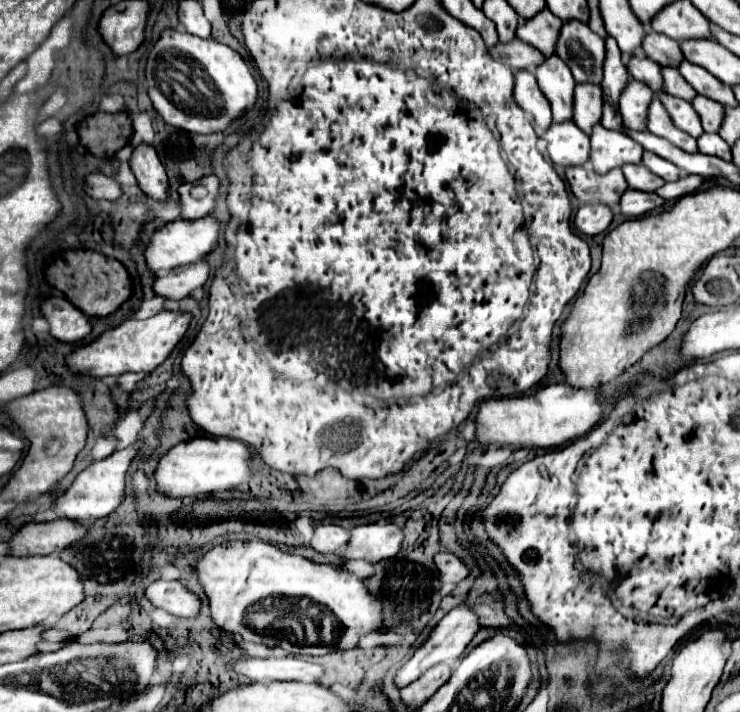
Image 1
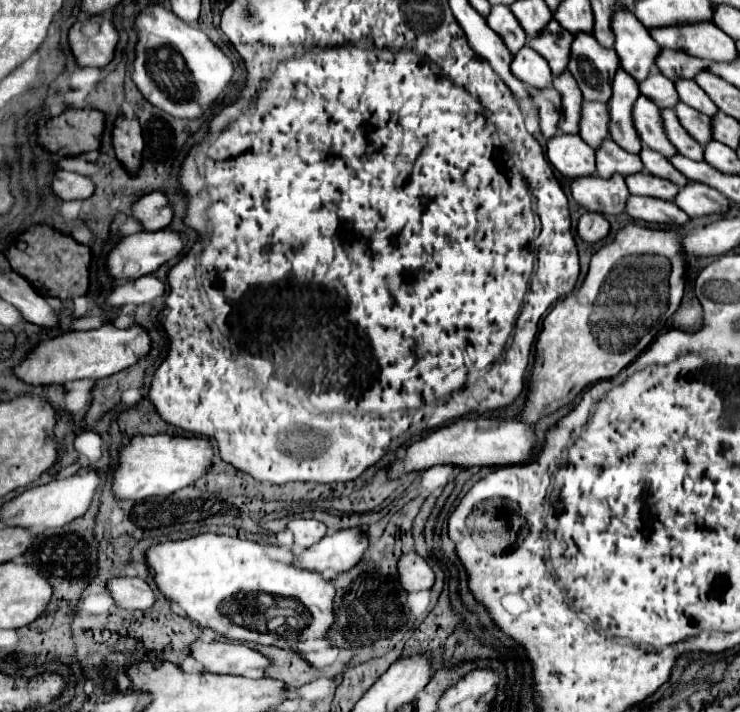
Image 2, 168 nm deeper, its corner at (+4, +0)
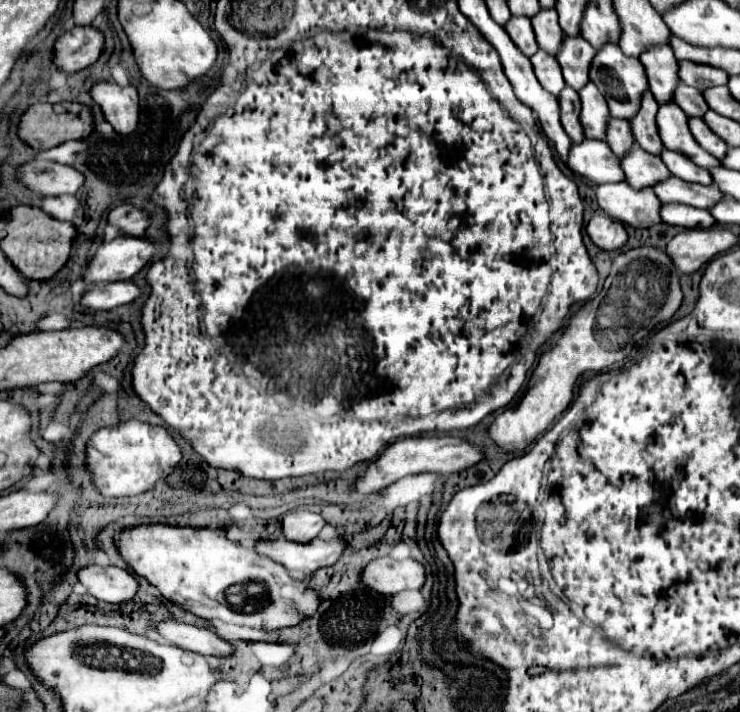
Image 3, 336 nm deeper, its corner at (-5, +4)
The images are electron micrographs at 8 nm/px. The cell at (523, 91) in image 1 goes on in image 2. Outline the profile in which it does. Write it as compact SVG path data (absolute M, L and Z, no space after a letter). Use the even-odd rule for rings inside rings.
M527 88L529 96L537 108L539 116L539 128L545 138L551 138L557 132L557 118L561 108L561 96L553 88Z

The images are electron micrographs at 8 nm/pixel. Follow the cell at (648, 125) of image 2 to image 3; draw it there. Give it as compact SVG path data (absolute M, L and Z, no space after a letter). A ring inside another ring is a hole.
M676 104L660 106L656 120L658 120L660 138L668 150L686 154L694 164L702 168L720 166L718 158L714 158L710 152L702 150L698 142L694 142L694 136L690 134L690 128L688 128L688 116L684 114L682 108L678 108Z

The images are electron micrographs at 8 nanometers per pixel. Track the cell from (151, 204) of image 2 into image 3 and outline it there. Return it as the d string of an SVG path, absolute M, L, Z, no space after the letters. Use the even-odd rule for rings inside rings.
M124 204L124 206L118 206L114 210L110 210L108 214L108 224L116 226L122 234L126 236L142 236L144 230L148 228L150 224L150 218L146 212L130 206L130 204Z

